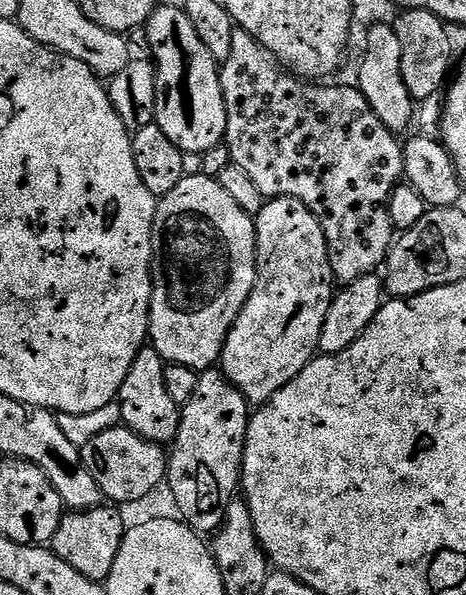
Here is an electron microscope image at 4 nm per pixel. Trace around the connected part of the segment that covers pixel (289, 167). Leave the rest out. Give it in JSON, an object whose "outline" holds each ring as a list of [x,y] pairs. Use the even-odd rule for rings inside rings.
{"outline":[[[234,27],[231,34],[231,54],[220,65],[220,69],[223,98],[227,106],[227,130],[223,144],[230,151],[232,164],[239,166],[255,181],[259,194],[263,194],[266,198],[290,196],[303,202],[303,206],[307,206],[307,210],[311,210],[311,214],[315,214],[319,218],[319,222],[323,226],[323,234],[327,238],[327,250],[333,278],[338,285],[344,286],[364,276],[374,275],[388,260],[389,250],[395,243],[395,229],[389,213],[389,199],[398,184],[402,183],[405,174],[405,154],[402,141],[391,130],[387,130],[387,126],[383,126],[383,122],[379,122],[379,118],[375,118],[375,110],[371,110],[371,106],[367,102],[367,98],[363,98],[360,88],[356,86],[332,88],[329,82],[306,82],[294,76],[292,72],[282,68],[281,63],[271,54],[271,50],[267,50],[255,37],[247,34],[241,28]]]}

